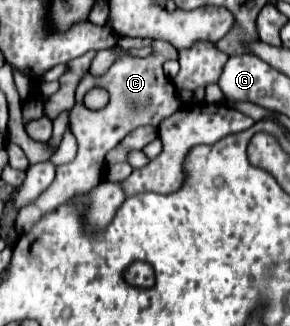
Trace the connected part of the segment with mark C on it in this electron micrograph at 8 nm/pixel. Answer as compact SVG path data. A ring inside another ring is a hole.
M154 40L154 52L146 58L134 58L130 54L126 54L118 44L112 46L112 50L116 50L116 62L110 66L110 70L102 76L102 78L94 78L92 74L86 74L82 78L82 82L78 84L76 90L76 104L70 110L70 130L74 132L76 140L78 140L78 156L74 162L66 164L66 166L58 166L56 168L56 178L54 182L48 186L48 190L44 190L34 202L26 204L16 218L16 232L24 234L28 232L34 222L38 222L44 214L56 210L60 204L64 204L72 194L84 194L88 190L92 190L94 186L100 184L102 178L102 168L104 168L104 156L118 146L132 130L140 128L140 126L156 126L162 122L162 118L174 114L178 110L178 98L176 98L176 90L172 80L162 72L162 64L170 58L178 60L177 50L168 42L156 42ZM92 88L104 88L110 96L108 104L102 110L88 110L84 106L84 96L86 92L90 92Z

